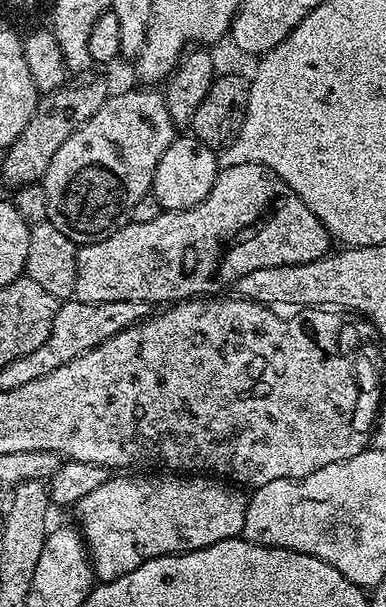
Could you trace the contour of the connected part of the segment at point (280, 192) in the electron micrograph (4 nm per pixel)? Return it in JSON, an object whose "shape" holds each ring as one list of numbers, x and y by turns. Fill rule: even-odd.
{"shape":[[257,163,229,165,220,168,209,195,205,195,201,203,188,209,164,211,149,223,128,223,97,243,78,246,74,300,85,303,174,303,199,299,226,290,223,289,226,285,227,288,234,286,235,281,241,279,241,275,249,275,249,271,313,263,328,256,332,249,331,232,272,169]]}

